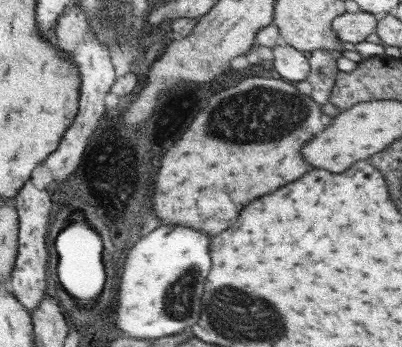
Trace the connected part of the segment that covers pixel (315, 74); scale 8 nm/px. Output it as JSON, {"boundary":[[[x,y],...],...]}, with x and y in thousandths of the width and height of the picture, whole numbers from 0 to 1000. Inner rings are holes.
{"boundary":[[[784,144],[761,161],[769,213],[756,233],[774,242],[774,268],[766,277],[791,300],[816,297],[821,262],[833,236],[833,213],[841,205],[838,190],[833,190],[833,170],[843,164],[843,153]]]}

